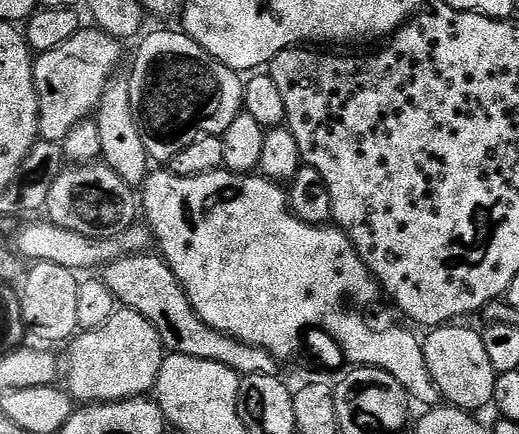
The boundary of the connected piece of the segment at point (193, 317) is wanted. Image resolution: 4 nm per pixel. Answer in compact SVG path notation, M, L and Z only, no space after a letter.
M137 254L123 256L121 260L113 260L102 269L102 283L115 295L123 307L142 314L146 322L158 330L160 341L169 353L189 356L190 358L206 358L210 362L218 362L241 377L254 374L277 375L277 357L253 344L235 340L233 336L222 334L211 328L194 310L189 302L180 279L172 273L172 267L156 254Z

